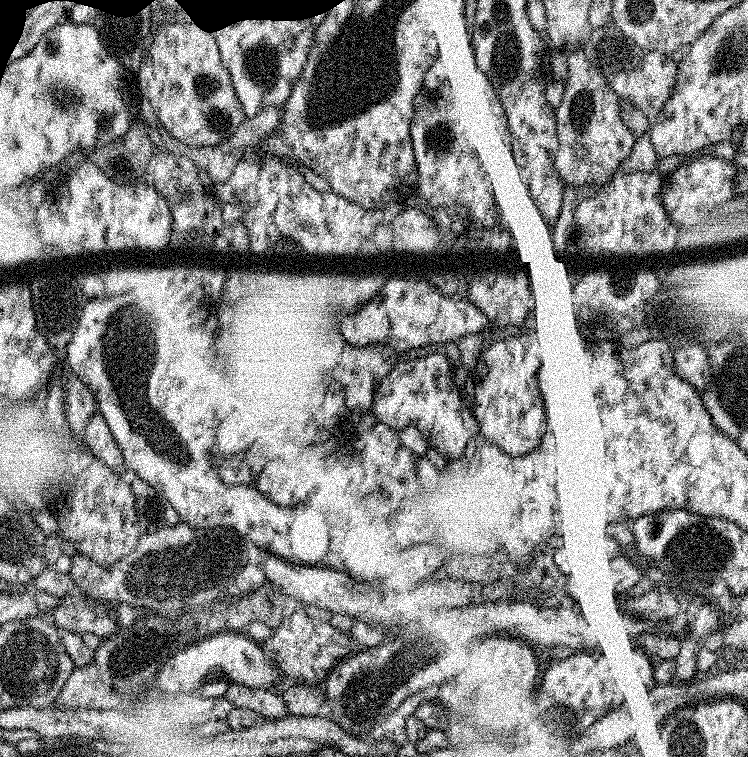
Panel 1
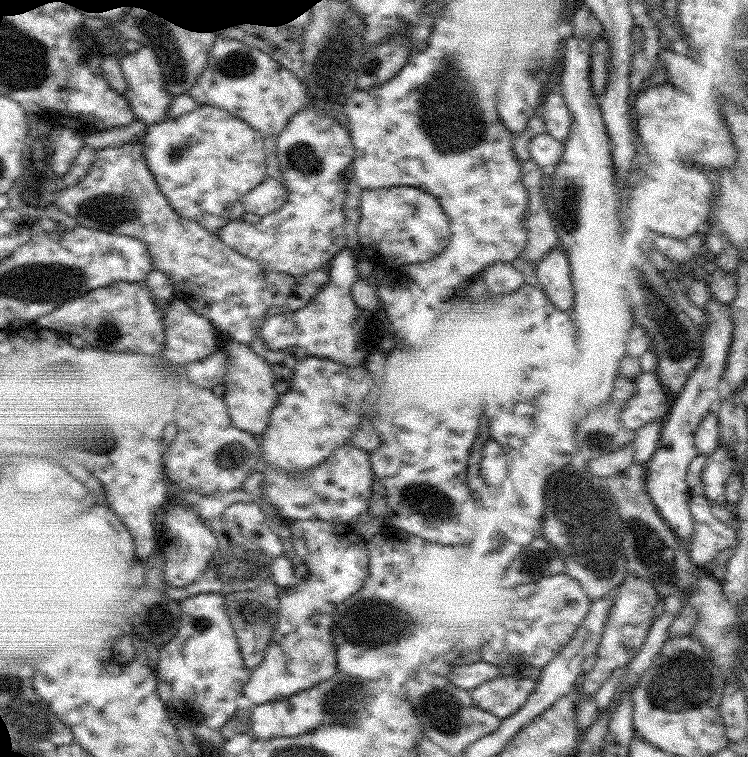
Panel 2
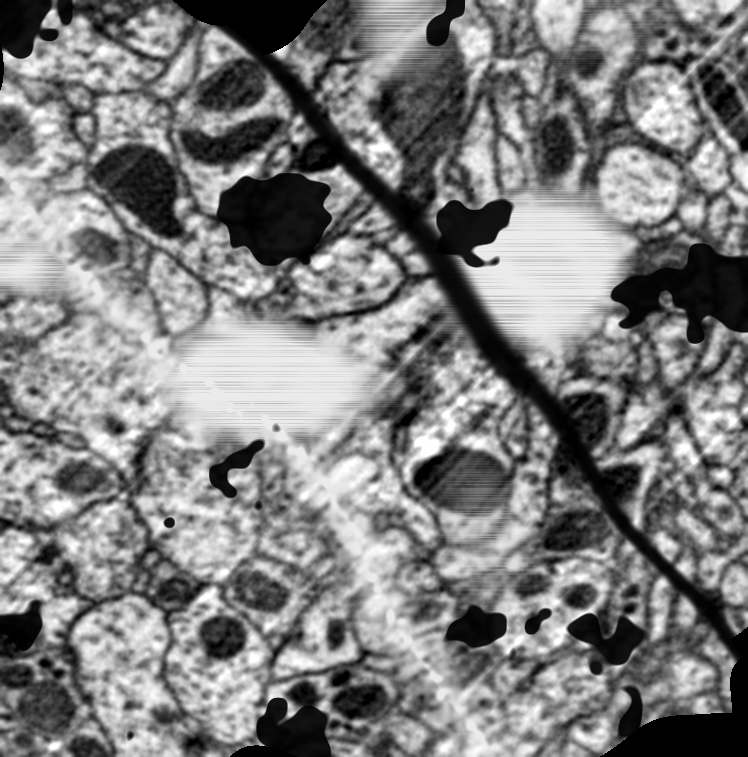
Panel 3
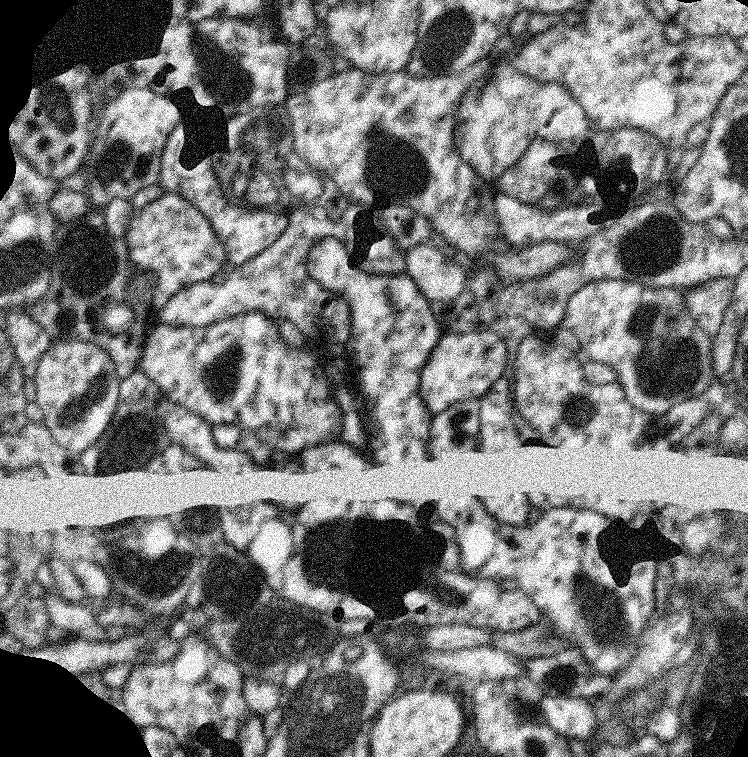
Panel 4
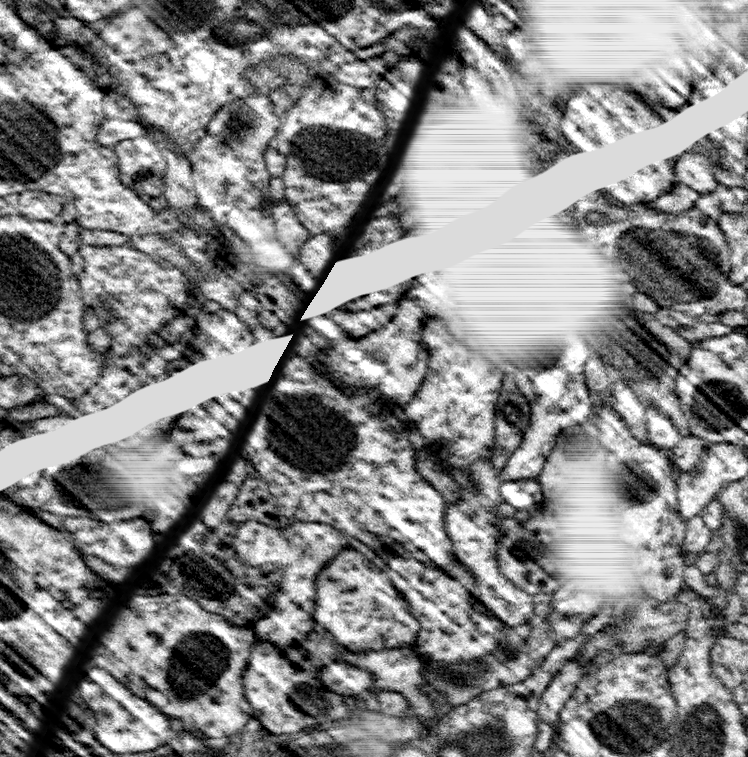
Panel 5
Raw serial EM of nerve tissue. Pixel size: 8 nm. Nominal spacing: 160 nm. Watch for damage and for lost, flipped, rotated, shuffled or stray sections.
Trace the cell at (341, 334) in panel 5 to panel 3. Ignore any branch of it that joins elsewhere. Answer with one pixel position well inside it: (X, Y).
(344, 278)

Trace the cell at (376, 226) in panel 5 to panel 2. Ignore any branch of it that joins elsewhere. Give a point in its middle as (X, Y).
(436, 127)

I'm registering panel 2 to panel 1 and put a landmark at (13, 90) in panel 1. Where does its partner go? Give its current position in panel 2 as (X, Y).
(104, 744)

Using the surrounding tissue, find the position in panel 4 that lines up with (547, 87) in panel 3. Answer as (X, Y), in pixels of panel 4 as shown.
(535, 705)

